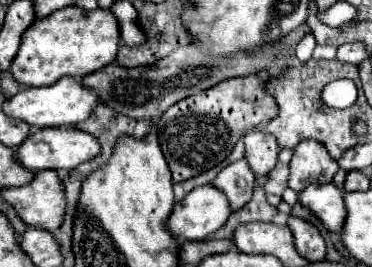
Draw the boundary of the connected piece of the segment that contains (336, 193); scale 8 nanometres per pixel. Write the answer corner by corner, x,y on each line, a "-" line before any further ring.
326,183
326,185
308,187
308,191
302,191
298,199
302,205
314,211
314,215
322,221
322,225
328,231
340,233
346,219
344,195
346,195
344,189
338,189
334,183

